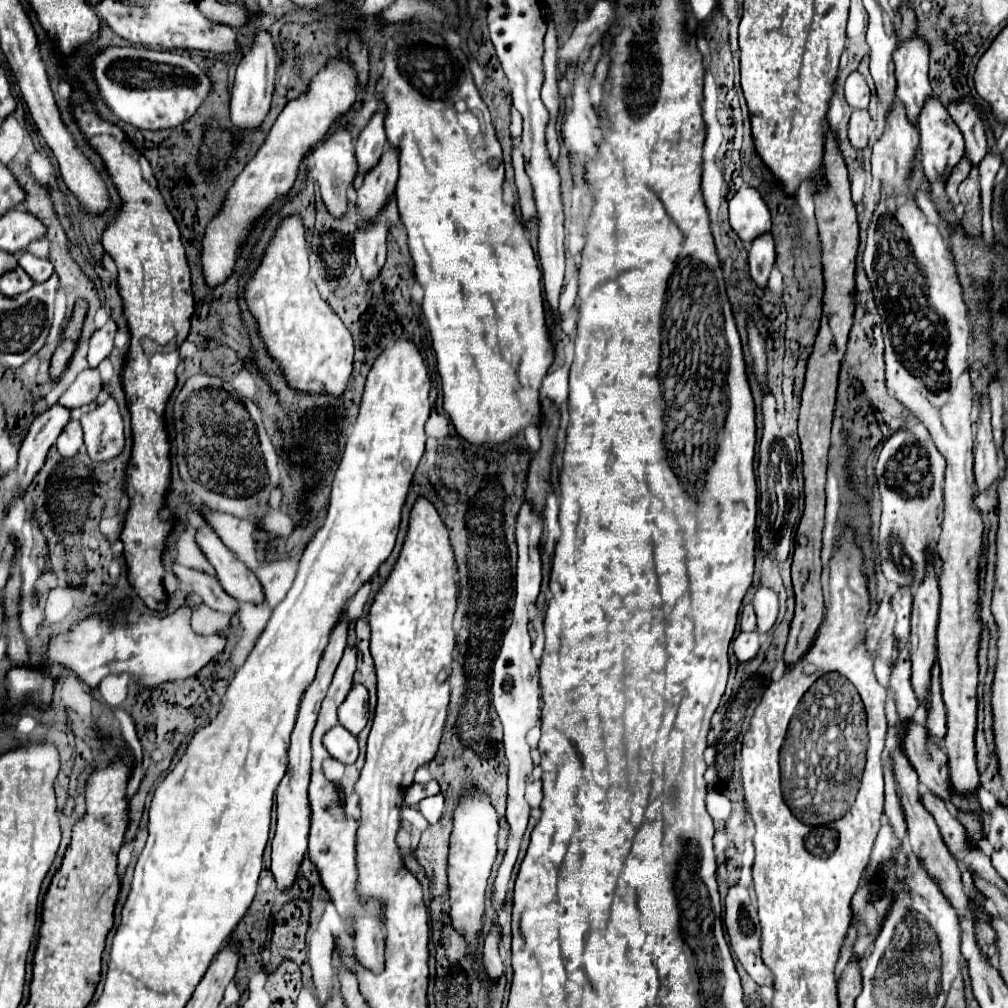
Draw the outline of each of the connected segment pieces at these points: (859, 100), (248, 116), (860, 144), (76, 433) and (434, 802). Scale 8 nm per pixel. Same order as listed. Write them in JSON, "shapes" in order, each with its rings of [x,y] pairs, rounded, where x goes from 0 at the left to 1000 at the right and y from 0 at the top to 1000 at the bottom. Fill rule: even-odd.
{"shapes":[[[[845,71],[845,73],[839,77],[837,95],[839,95],[839,101],[841,101],[845,107],[859,107],[859,105],[861,105],[863,87],[861,87],[861,83],[859,83],[859,79],[855,77],[853,71]]],[[[258,32],[254,36],[254,44],[250,46],[250,50],[246,50],[240,56],[240,62],[236,63],[236,69],[234,69],[234,81],[232,81],[232,89],[230,89],[230,97],[228,97],[228,119],[234,127],[250,131],[260,125],[260,121],[268,109],[274,65],[276,65],[276,62],[274,62],[274,52],[272,52],[268,34]]],[[[847,109],[845,115],[843,115],[843,127],[841,127],[843,143],[847,147],[851,147],[851,149],[859,147],[861,129],[863,129],[863,113],[861,113],[861,109]]],[[[71,411],[69,419],[63,423],[62,431],[58,433],[56,442],[58,442],[60,452],[63,452],[63,454],[75,452],[75,448],[81,442],[81,423],[79,423],[79,417],[77,417],[77,411]]],[[[433,788],[433,790],[427,790],[423,794],[419,794],[415,798],[415,804],[419,806],[419,810],[427,815],[427,817],[433,817],[438,810],[438,802],[440,802],[440,790],[438,788]]]]}

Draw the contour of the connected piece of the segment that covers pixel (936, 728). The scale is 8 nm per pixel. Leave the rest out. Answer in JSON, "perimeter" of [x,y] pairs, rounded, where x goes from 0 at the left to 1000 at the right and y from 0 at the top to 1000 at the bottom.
{"perimeter":[[[927,661],[925,667],[925,681],[923,681],[923,706],[921,706],[921,728],[923,730],[937,730],[938,728],[938,706],[937,706],[937,698],[935,698],[935,690],[933,690],[933,679],[931,679],[931,671],[933,671],[933,663]]]}

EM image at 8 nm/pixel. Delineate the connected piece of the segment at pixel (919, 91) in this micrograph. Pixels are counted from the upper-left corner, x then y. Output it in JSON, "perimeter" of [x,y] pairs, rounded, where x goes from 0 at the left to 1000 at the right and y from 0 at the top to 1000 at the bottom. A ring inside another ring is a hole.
{"perimeter":[[[905,36],[897,40],[887,52],[889,63],[889,95],[897,101],[901,117],[909,123],[909,117],[915,109],[919,97],[925,95],[925,87],[921,81],[921,60],[923,46],[915,36]]]}

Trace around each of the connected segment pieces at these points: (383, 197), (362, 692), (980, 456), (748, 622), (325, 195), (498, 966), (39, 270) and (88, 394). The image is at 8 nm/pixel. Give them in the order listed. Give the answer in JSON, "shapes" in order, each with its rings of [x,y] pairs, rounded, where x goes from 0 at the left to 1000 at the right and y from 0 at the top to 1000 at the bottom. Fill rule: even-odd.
{"shapes":[[[[385,147],[375,163],[361,175],[359,185],[355,187],[353,202],[359,208],[359,216],[367,218],[373,210],[379,208],[383,198],[389,194],[395,179],[395,147]]],[[[351,679],[339,700],[335,702],[335,714],[341,722],[345,722],[351,730],[357,728],[357,724],[365,716],[365,685],[359,679]]],[[[974,393],[974,407],[968,417],[968,440],[966,440],[966,470],[972,488],[980,486],[992,472],[992,460],[984,437],[982,403],[980,393]]],[[[740,599],[740,601],[736,603],[736,609],[734,609],[734,623],[740,625],[740,627],[750,625],[750,609],[748,609],[746,599]]],[[[333,129],[329,135],[325,135],[315,147],[310,151],[310,171],[312,179],[317,185],[319,198],[323,202],[323,208],[331,216],[339,216],[345,210],[345,187],[355,185],[355,161],[353,161],[353,151],[351,151],[351,141],[349,133],[345,129]]],[[[490,921],[490,923],[480,931],[480,940],[478,940],[480,958],[482,958],[482,962],[484,962],[484,966],[486,966],[488,970],[496,968],[498,962],[500,962],[494,937],[496,937],[496,925],[494,925],[494,921]]],[[[24,252],[18,262],[26,268],[26,272],[38,282],[38,280],[46,280],[50,274],[52,274],[52,262],[50,258],[42,258],[42,256],[36,256],[32,252]]],[[[87,365],[77,371],[77,375],[69,381],[69,385],[60,393],[58,399],[60,403],[67,407],[75,407],[75,405],[95,399],[99,387],[101,387],[101,377],[99,377],[97,367]]]]}

